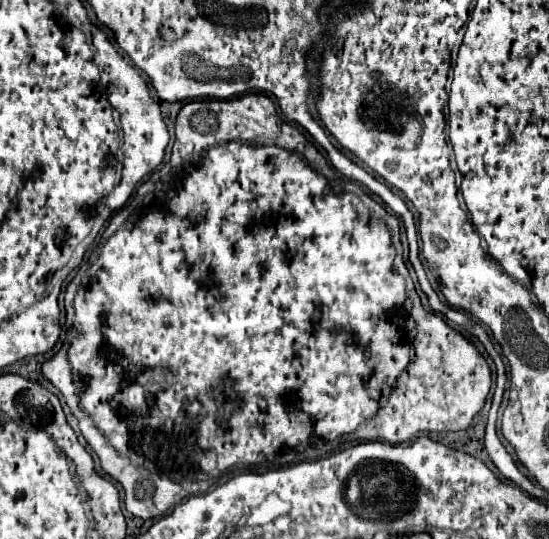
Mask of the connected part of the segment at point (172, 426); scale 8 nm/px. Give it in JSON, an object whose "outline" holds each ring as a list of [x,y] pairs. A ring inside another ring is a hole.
{"outline":[[[241,94],[241,96],[237,96],[237,98],[231,98],[231,100],[213,100],[213,98],[209,98],[209,100],[197,100],[197,102],[187,102],[187,104],[185,104],[185,106],[183,106],[183,108],[181,108],[181,110],[179,110],[179,116],[177,116],[177,122],[175,122],[175,144],[173,144],[173,154],[175,154],[175,156],[173,156],[173,158],[171,158],[171,160],[169,160],[169,164],[167,164],[167,166],[169,166],[169,168],[177,168],[177,166],[179,166],[179,170],[175,170],[175,174],[167,174],[167,176],[163,176],[163,178],[159,178],[159,172],[153,172],[153,174],[151,174],[151,180],[149,180],[149,182],[147,182],[147,184],[145,184],[145,186],[143,186],[143,188],[141,188],[141,190],[137,190],[137,192],[135,192],[135,198],[133,198],[133,200],[131,200],[131,202],[129,202],[129,204],[127,204],[127,206],[125,206],[125,208],[121,208],[121,210],[119,210],[119,212],[117,212],[117,214],[115,214],[115,216],[113,216],[113,220],[111,220],[111,222],[109,222],[109,228],[107,228],[107,234],[105,234],[105,240],[103,240],[103,246],[101,246],[101,254],[99,254],[99,260],[97,260],[97,264],[95,264],[95,266],[93,266],[93,270],[97,270],[97,278],[87,278],[87,280],[85,280],[85,282],[81,282],[81,284],[79,284],[79,282],[77,282],[77,280],[73,280],[73,282],[71,282],[71,288],[75,288],[75,292],[73,292],[73,294],[75,294],[75,296],[73,296],[73,298],[71,298],[71,300],[75,300],[75,302],[73,302],[73,308],[75,308],[75,321],[74,321],[74,334],[75,334],[75,338],[73,338],[73,340],[71,340],[71,348],[69,348],[69,345],[70,345],[70,343],[69,343],[69,342],[67,342],[67,343],[66,343],[66,342],[65,342],[65,344],[63,344],[63,346],[61,346],[61,348],[59,348],[59,352],[57,352],[57,354],[55,354],[55,356],[53,356],[53,358],[49,358],[49,360],[47,360],[47,362],[43,362],[43,368],[41,368],[41,372],[43,372],[43,376],[45,376],[45,378],[47,378],[47,380],[49,380],[49,382],[51,382],[51,384],[53,384],[53,386],[55,386],[55,388],[59,388],[59,392],[61,392],[61,394],[63,394],[63,398],[65,398],[65,402],[67,402],[67,406],[69,406],[69,408],[71,408],[71,412],[73,412],[73,414],[75,414],[75,418],[77,418],[77,420],[79,420],[79,428],[81,428],[81,434],[83,434],[83,438],[85,438],[85,440],[87,440],[87,444],[89,444],[89,446],[91,446],[91,448],[93,448],[93,452],[95,452],[95,454],[97,454],[97,456],[99,456],[99,460],[101,460],[101,468],[103,468],[103,472],[107,472],[107,474],[109,474],[109,476],[111,476],[111,478],[113,478],[113,480],[117,480],[117,482],[121,482],[121,486],[123,486],[123,488],[125,488],[125,508],[127,508],[127,510],[129,510],[129,512],[131,512],[131,514],[133,514],[133,516],[137,516],[137,518],[143,518],[143,520],[151,520],[151,518],[161,518],[161,516],[165,516],[165,514],[169,514],[169,512],[171,512],[171,508],[173,508],[173,506],[175,506],[175,504],[179,504],[179,502],[181,502],[181,500],[183,500],[183,498],[187,498],[187,496],[191,496],[191,494],[193,494],[193,490],[191,490],[191,488],[189,488],[189,486],[185,486],[185,484],[177,484],[177,482],[199,482],[199,480],[215,480],[215,478],[219,478],[219,477],[220,477],[220,476],[221,476],[221,475],[222,475],[222,474],[223,474],[223,473],[224,473],[224,472],[225,472],[225,471],[226,471],[226,470],[228,470],[228,469],[230,469],[230,468],[232,468],[232,467],[234,467],[234,466],[236,466],[236,465],[240,465],[240,464],[244,464],[244,465],[252,465],[252,464],[259,464],[259,462],[263,462],[263,460],[267,460],[267,458],[271,458],[271,456],[275,456],[275,454],[281,454],[281,452],[287,452],[287,450],[293,450],[293,448],[297,448],[297,446],[301,446],[301,444],[303,444],[303,460],[315,460],[315,458],[323,458],[323,456],[325,456],[325,454],[331,454],[331,452],[337,452],[337,450],[339,450],[339,446],[341,446],[341,444],[343,444],[343,442],[353,442],[353,440],[363,440],[363,438],[367,438],[367,440],[379,440],[379,438],[381,438],[381,440],[385,440],[385,442],[391,442],[391,444],[399,444],[399,442],[407,442],[407,440],[411,440],[411,438],[413,438],[413,436],[417,436],[417,434],[419,434],[419,432],[443,432],[443,430],[465,430],[465,428],[467,428],[467,426],[469,426],[469,424],[471,424],[471,420],[473,420],[473,416],[475,416],[475,414],[477,414],[477,412],[479,412],[479,410],[481,410],[481,408],[483,408],[483,404],[485,404],[485,398],[487,398],[487,394],[489,394],[489,386],[491,386],[491,368],[489,368],[489,364],[487,364],[487,360],[485,360],[485,358],[483,358],[483,356],[481,356],[481,354],[479,354],[479,350],[477,350],[477,348],[475,348],[475,346],[473,346],[473,344],[471,344],[471,342],[469,342],[469,340],[467,340],[467,338],[465,338],[465,336],[463,336],[463,334],[459,334],[459,332],[457,332],[457,330],[453,330],[453,328],[451,328],[451,326],[447,326],[447,324],[445,324],[445,322],[443,322],[443,318],[441,318],[441,316],[437,316],[437,314],[433,314],[433,312],[427,312],[427,310],[425,310],[425,308],[423,308],[423,304],[421,304],[421,300],[413,300],[413,302],[411,302],[411,298],[409,298],[409,294],[407,294],[407,288],[405,288],[405,278],[403,278],[403,276],[401,276],[401,274],[399,274],[399,270],[403,270],[403,268],[407,268],[407,266],[406,266],[406,264],[405,264],[405,261],[404,261],[404,258],[403,258],[403,248],[402,248],[402,245],[401,245],[401,242],[399,242],[399,220],[397,220],[397,218],[395,218],[395,216],[393,216],[393,218],[391,218],[391,222],[387,222],[387,226],[389,226],[389,230],[387,230],[387,226],[383,226],[383,222],[384,222],[384,220],[383,220],[383,219],[382,219],[382,217],[386,217],[386,215],[387,215],[387,213],[386,213],[386,211],[385,211],[385,210],[384,210],[384,209],[383,209],[383,207],[382,207],[382,206],[381,206],[381,205],[379,205],[379,204],[378,204],[378,203],[377,203],[377,202],[376,202],[376,201],[375,201],[375,200],[374,200],[374,199],[373,199],[373,198],[371,198],[371,197],[370,197],[370,195],[369,195],[369,194],[367,194],[367,193],[365,193],[365,192],[363,192],[363,190],[361,190],[361,188],[359,188],[359,186],[357,186],[357,184],[353,184],[353,182],[349,182],[349,180],[345,180],[345,178],[343,178],[343,176],[339,176],[339,174],[337,174],[337,172],[335,172],[335,170],[333,170],[333,168],[331,168],[331,166],[329,166],[329,164],[327,164],[327,160],[325,160],[325,158],[323,158],[323,156],[321,156],[321,154],[319,154],[319,152],[317,152],[317,150],[315,150],[315,148],[313,148],[313,144],[309,144],[309,142],[307,142],[307,140],[305,140],[305,136],[303,136],[303,134],[301,134],[301,132],[299,132],[299,130],[297,130],[297,128],[295,128],[295,126],[291,126],[291,124],[289,124],[289,122],[285,122],[285,120],[283,120],[283,118],[281,118],[281,116],[279,116],[279,114],[277,114],[277,110],[275,110],[275,106],[273,106],[273,102],[271,102],[271,100],[269,100],[269,98],[267,98],[267,96],[265,96],[265,94]],[[193,150],[197,150],[197,152],[201,152],[201,150],[205,150],[205,152],[203,152],[203,154],[201,154],[201,158],[199,158],[199,160],[195,160],[195,162],[191,162],[191,152],[193,152]],[[71,367],[72,367],[72,372],[73,372],[73,374],[74,374],[74,375],[75,375],[75,374],[77,374],[77,376],[79,376],[79,378],[81,378],[81,380],[83,380],[83,384],[85,384],[85,389],[84,389],[84,391],[83,391],[83,393],[82,393],[82,394],[81,394],[81,396],[80,396],[80,405],[81,405],[81,407],[82,407],[82,409],[83,409],[83,410],[81,410],[81,408],[79,408],[79,390],[77,390],[77,386],[75,386],[75,384],[73,384],[73,374],[71,374]],[[363,372],[365,372],[365,378],[367,378],[367,372],[371,372],[371,374],[369,374],[369,380],[367,380],[367,382],[365,382],[365,384],[359,384],[359,382],[363,382],[363,380],[359,380],[359,376],[357,376],[357,374],[363,374]]]}

